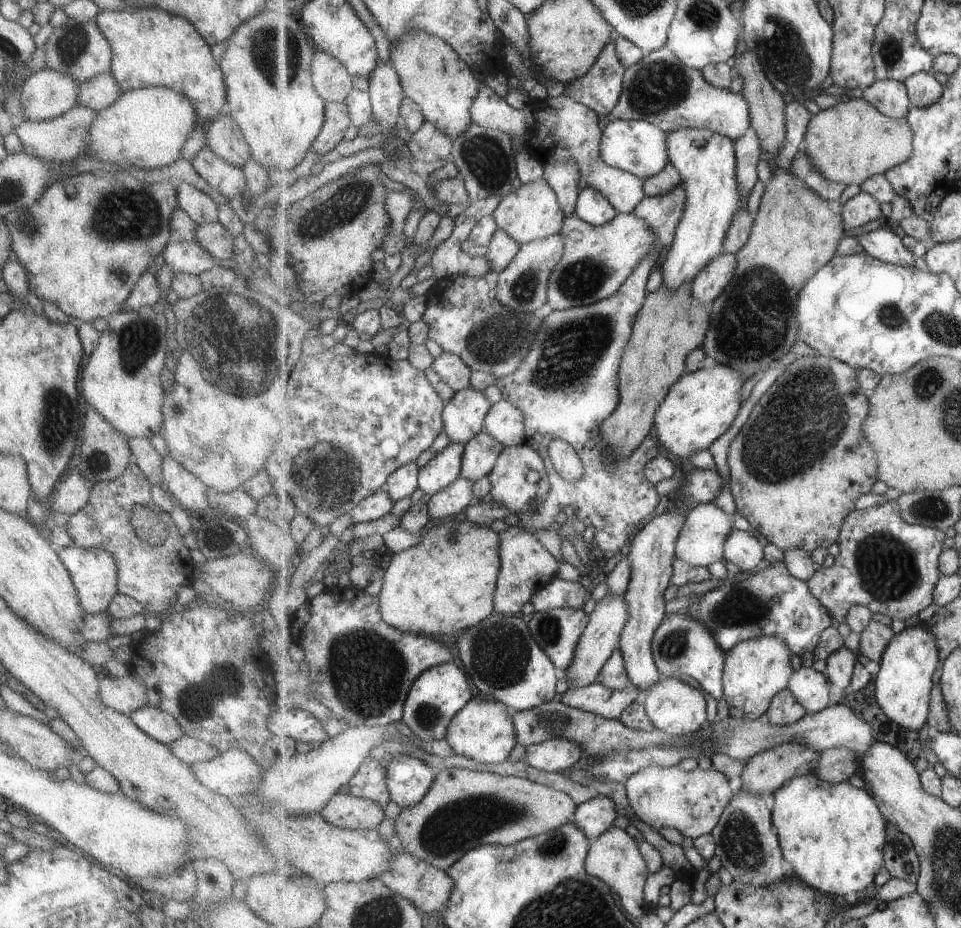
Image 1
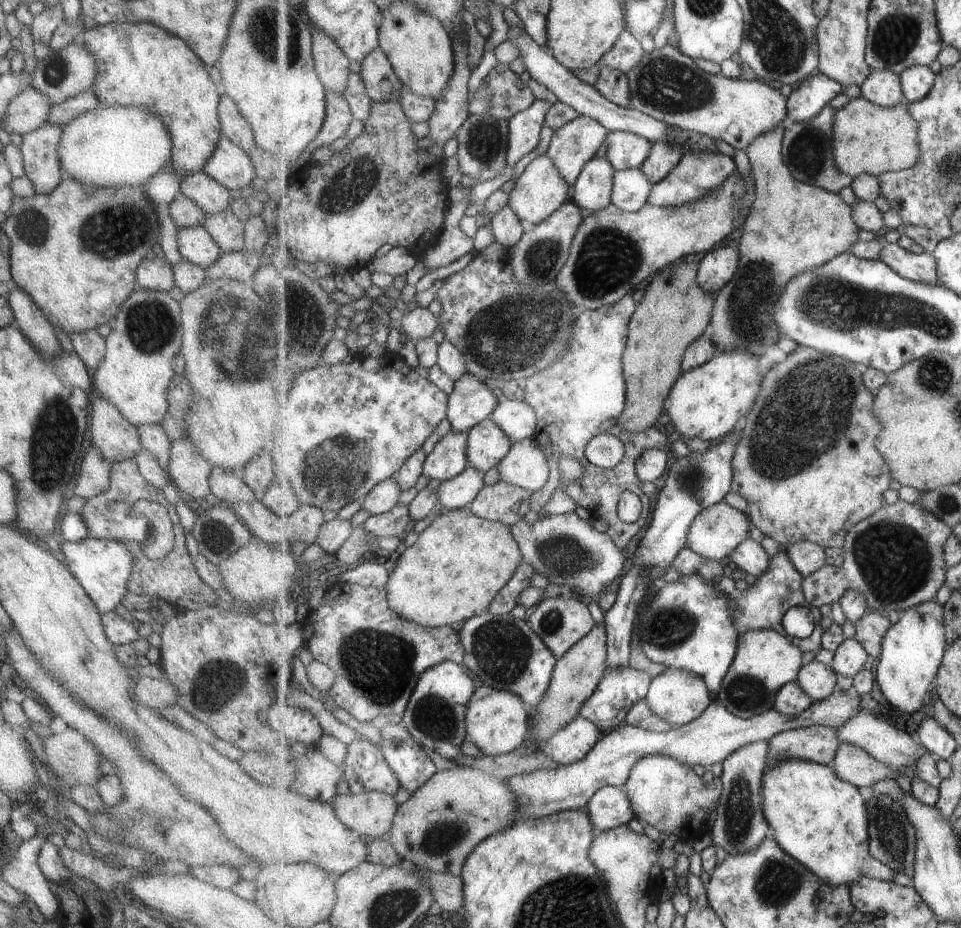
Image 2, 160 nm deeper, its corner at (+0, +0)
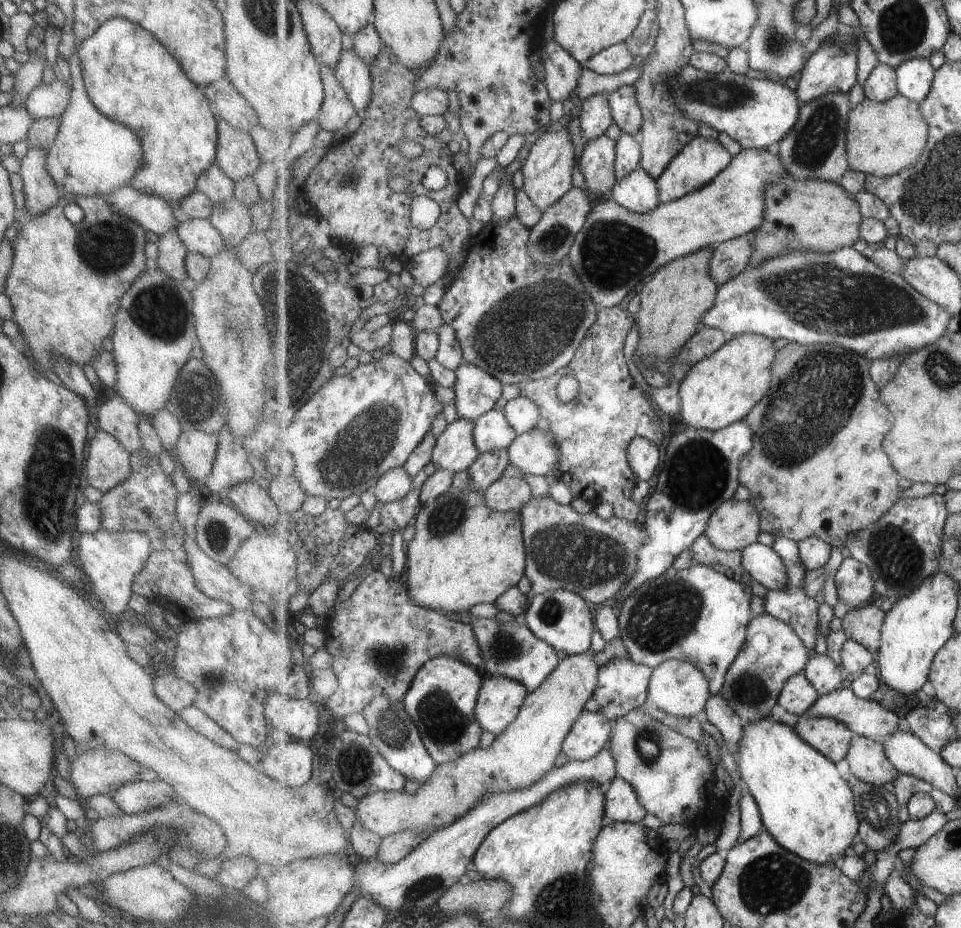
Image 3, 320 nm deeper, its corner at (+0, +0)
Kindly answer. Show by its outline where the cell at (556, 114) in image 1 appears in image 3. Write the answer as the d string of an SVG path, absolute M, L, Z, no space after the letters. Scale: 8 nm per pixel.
M643 168L629 174L621 182L617 181L609 198L627 207L630 211L641 214L655 210L662 203L658 179L653 178Z

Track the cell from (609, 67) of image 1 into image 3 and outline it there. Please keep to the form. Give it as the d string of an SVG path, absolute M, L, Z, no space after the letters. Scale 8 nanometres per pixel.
M623 85L612 93L608 93L614 122L622 134L627 133L637 138L641 137L644 121L642 107L638 103L638 94L635 86Z

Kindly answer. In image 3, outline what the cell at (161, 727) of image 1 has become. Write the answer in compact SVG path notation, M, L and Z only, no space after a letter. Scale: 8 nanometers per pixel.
M192 704L182 708L177 714L181 720L196 733L208 738L211 742L223 748L235 751L240 745L230 734L227 734L220 726L217 726L210 718L207 718L198 708Z

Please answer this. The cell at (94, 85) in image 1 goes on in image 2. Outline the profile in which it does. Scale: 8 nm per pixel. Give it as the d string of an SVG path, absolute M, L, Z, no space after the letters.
M91 88L66 98L62 103L51 105L45 123L67 124L73 117L93 108L98 102Z

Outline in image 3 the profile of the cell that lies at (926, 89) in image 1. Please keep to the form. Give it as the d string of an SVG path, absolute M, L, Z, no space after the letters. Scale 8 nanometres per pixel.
M919 57L902 62L894 68L898 82L898 91L907 98L920 103L931 92L936 69L927 57Z

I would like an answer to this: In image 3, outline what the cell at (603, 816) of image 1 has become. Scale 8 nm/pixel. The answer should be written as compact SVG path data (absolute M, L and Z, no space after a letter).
M615 777L605 789L606 814L609 822L641 823L648 810L638 790L626 780Z

